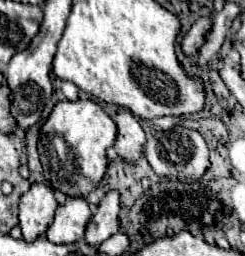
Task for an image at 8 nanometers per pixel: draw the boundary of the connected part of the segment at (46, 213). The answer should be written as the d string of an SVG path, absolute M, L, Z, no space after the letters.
M31 183L31 187L19 199L19 225L23 239L37 239L43 235L53 219L57 199L53 189L45 183Z

